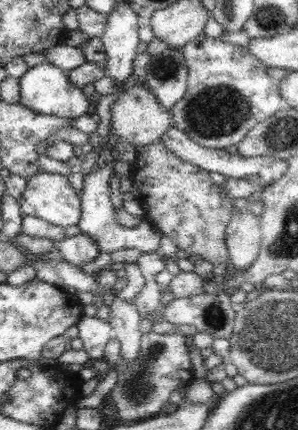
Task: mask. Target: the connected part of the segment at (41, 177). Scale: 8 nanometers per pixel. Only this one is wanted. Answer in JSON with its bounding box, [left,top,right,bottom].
[22,171,82,227]

